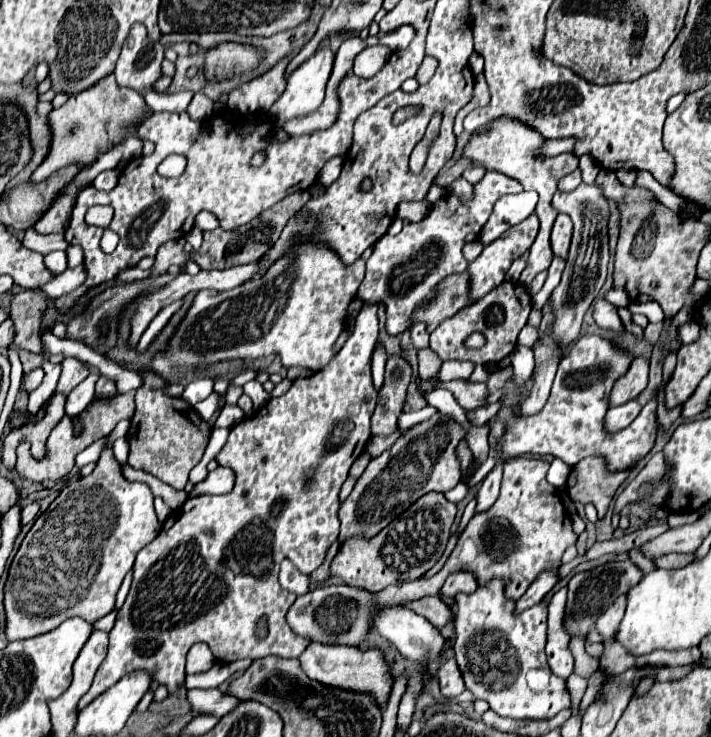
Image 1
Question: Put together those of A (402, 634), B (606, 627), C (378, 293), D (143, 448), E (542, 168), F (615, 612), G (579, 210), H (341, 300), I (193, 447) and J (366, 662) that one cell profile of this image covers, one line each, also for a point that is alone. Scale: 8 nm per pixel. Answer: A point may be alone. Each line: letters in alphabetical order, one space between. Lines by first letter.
A
B F
C
D I
E
G
H
J

